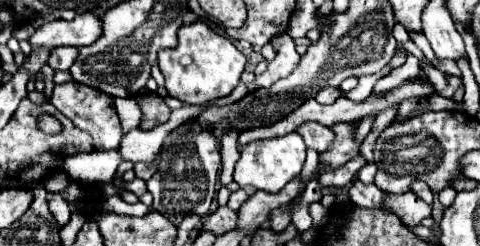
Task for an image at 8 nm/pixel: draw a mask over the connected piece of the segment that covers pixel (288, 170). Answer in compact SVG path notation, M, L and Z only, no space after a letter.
M289 132L279 138L269 140L257 140L241 150L241 158L235 164L235 182L243 186L255 186L257 190L265 192L279 192L289 180L299 176L303 164L305 164L305 142L297 132Z

